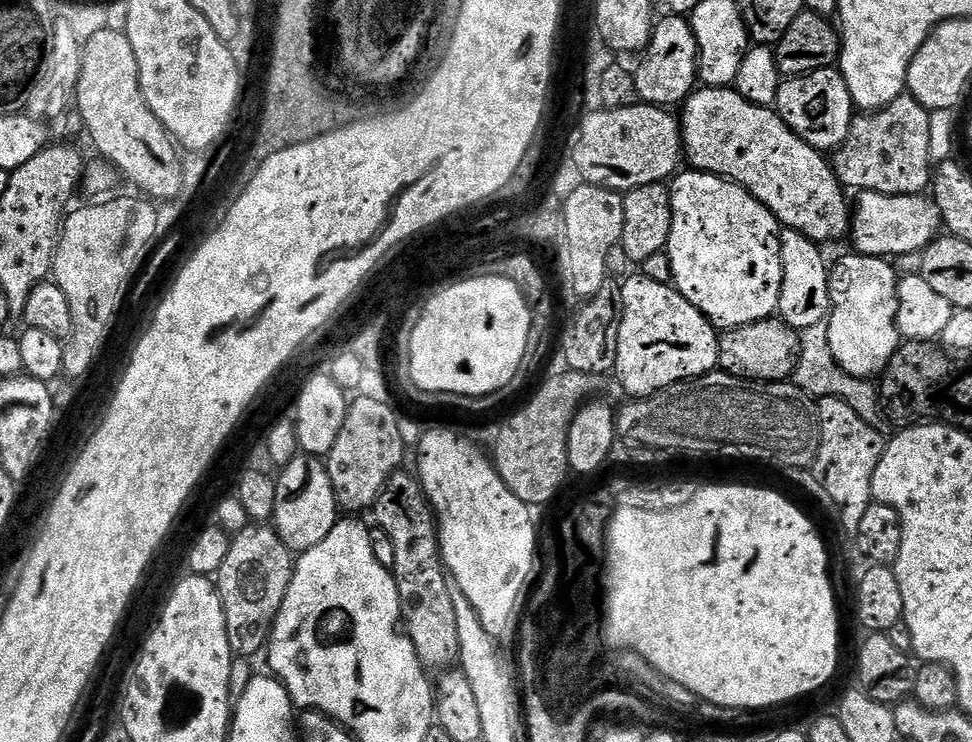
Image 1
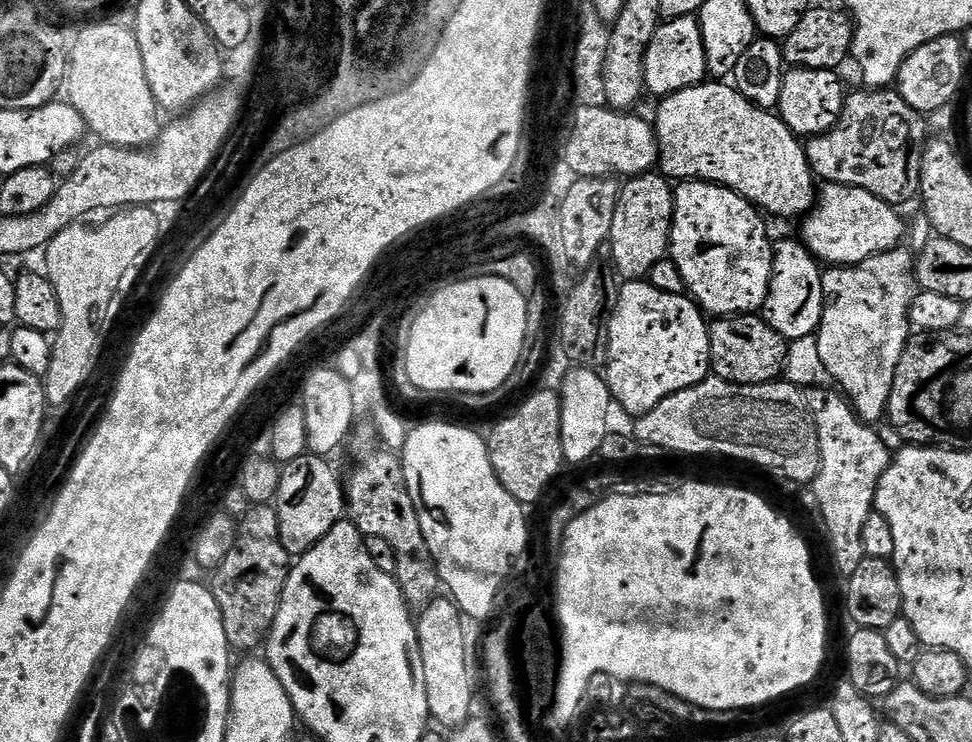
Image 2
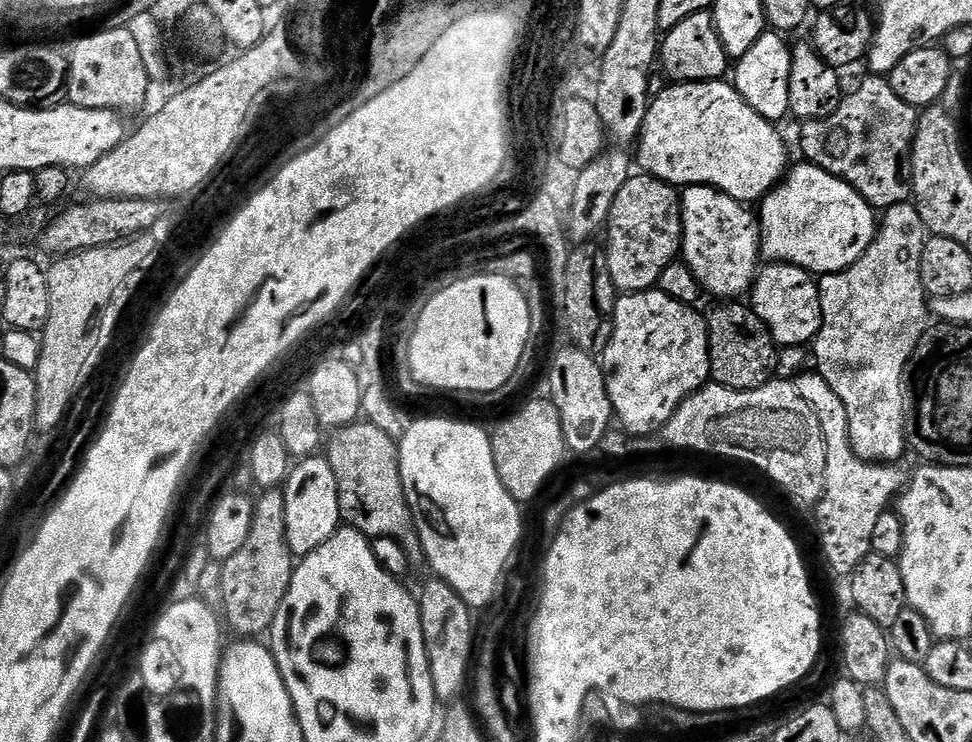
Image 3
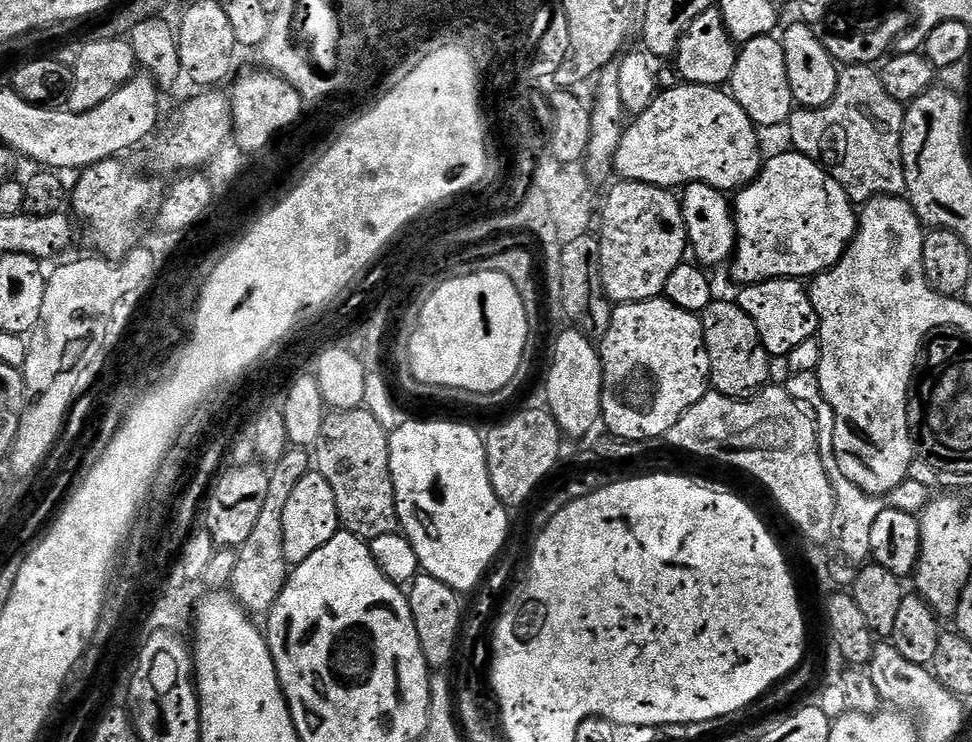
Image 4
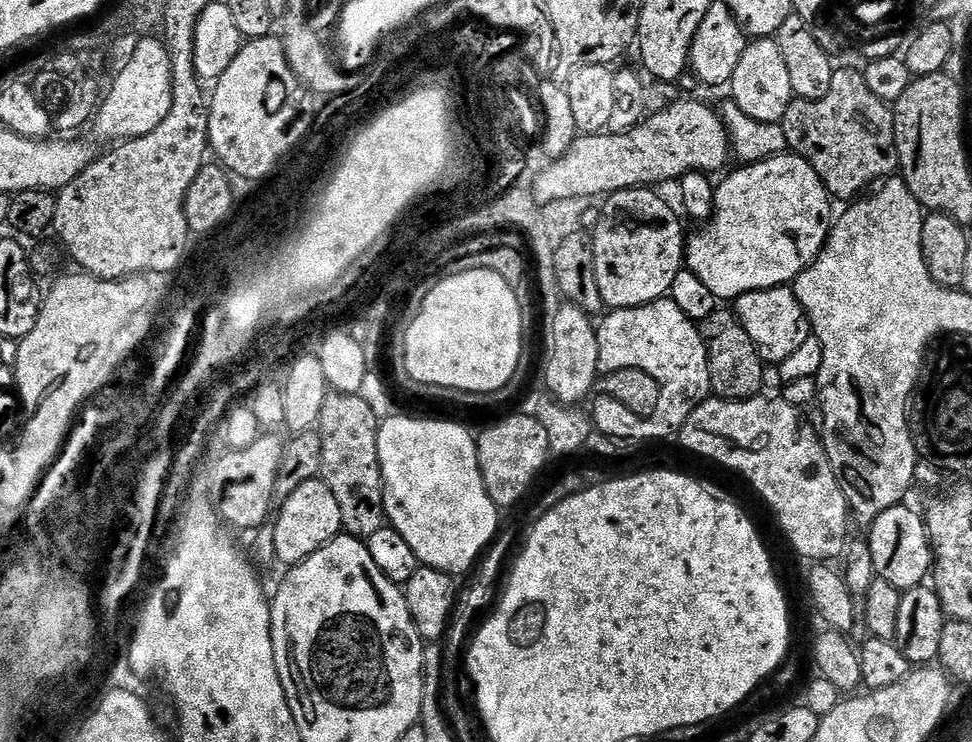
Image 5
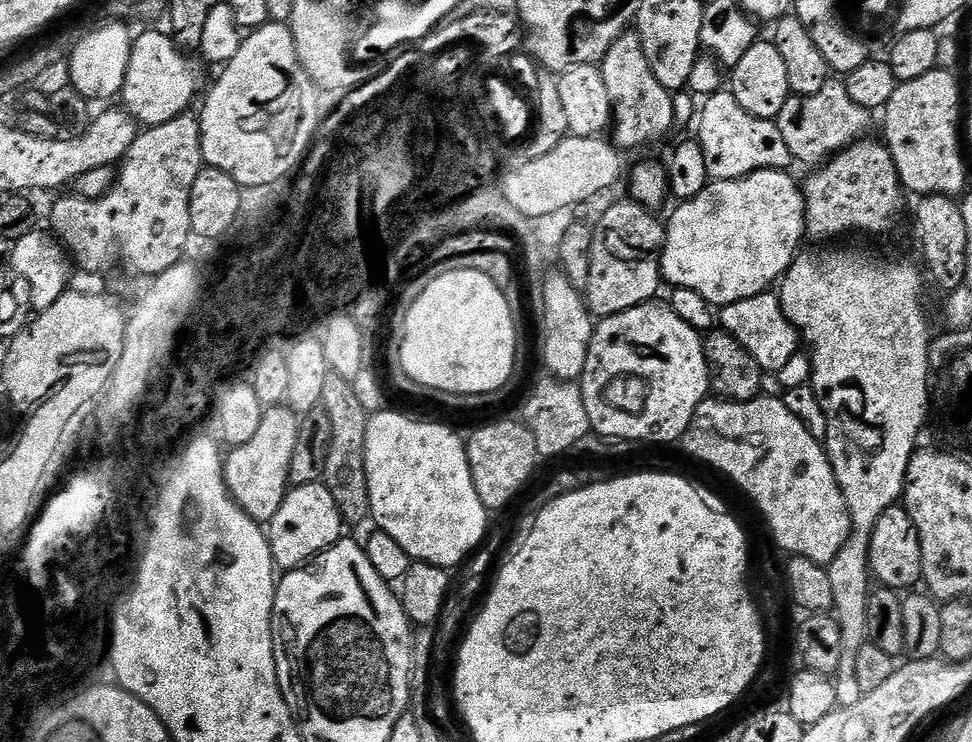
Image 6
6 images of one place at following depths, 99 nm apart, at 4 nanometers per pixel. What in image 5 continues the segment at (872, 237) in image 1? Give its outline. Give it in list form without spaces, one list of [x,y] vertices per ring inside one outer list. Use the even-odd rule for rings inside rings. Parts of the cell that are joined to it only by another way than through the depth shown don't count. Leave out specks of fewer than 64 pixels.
[[[771,156],[769,160],[760,160],[737,169],[721,184],[715,185],[710,219],[701,227],[705,227],[701,232],[693,236],[691,233],[686,240],[687,271],[696,274],[720,302],[734,302],[742,294],[754,290],[791,285],[818,258],[834,216],[833,201],[820,181],[820,175],[801,156]]]

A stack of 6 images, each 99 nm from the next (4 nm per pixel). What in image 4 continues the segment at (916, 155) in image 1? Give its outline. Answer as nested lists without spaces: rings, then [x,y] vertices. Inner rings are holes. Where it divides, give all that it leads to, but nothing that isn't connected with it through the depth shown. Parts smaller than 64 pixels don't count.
[[[850,64],[840,68],[840,77],[838,78],[838,90],[834,90],[834,98],[826,106],[821,108],[802,108],[797,107],[792,115],[788,117],[786,131],[792,139],[791,147],[795,151],[801,152],[806,158],[810,158],[822,170],[826,170],[830,174],[830,178],[834,178],[834,182],[838,182],[838,186],[842,186],[842,190],[846,190],[846,194],[857,205],[862,206],[867,200],[873,200],[876,196],[898,196],[904,192],[906,186],[906,174],[902,166],[902,130],[904,129],[904,109],[905,105],[899,100],[890,98],[890,94],[886,94],[886,86],[882,86],[882,78],[879,71],[875,67],[866,64]]]

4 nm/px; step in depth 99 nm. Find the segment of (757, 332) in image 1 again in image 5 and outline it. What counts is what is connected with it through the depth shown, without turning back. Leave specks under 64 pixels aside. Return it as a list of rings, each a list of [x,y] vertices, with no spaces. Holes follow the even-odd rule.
[[[720,306],[710,318],[699,321],[700,337],[706,346],[708,365],[710,366],[711,395],[722,400],[753,400],[764,392],[763,368],[764,360],[758,354],[754,342],[750,342],[750,334],[742,330],[740,319],[735,311]]]

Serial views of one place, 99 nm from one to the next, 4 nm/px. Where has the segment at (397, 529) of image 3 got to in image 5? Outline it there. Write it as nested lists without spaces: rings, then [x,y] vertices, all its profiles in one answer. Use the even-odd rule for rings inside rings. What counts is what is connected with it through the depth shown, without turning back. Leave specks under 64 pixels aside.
[[[329,391],[325,402],[322,404],[322,414],[318,431],[322,438],[322,470],[319,479],[330,486],[334,493],[334,499],[338,501],[338,510],[342,510],[342,529],[347,535],[355,536],[357,540],[365,542],[377,530],[386,526],[384,515],[384,483],[382,482],[382,470],[378,462],[378,430],[381,419],[374,416],[370,405],[359,396],[342,394],[341,392]]]

